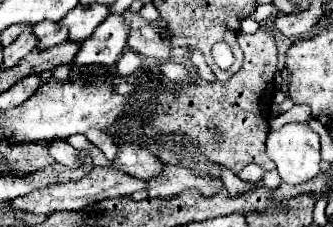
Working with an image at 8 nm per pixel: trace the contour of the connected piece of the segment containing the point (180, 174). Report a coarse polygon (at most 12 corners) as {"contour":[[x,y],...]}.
{"contour":[[165,165],[147,183],[151,199],[173,197],[191,187],[215,195],[223,187],[193,169]]}

